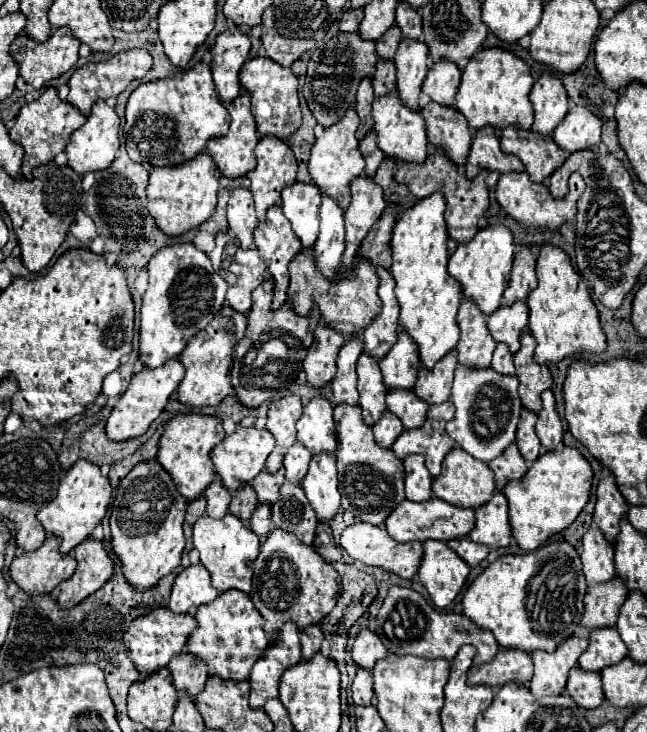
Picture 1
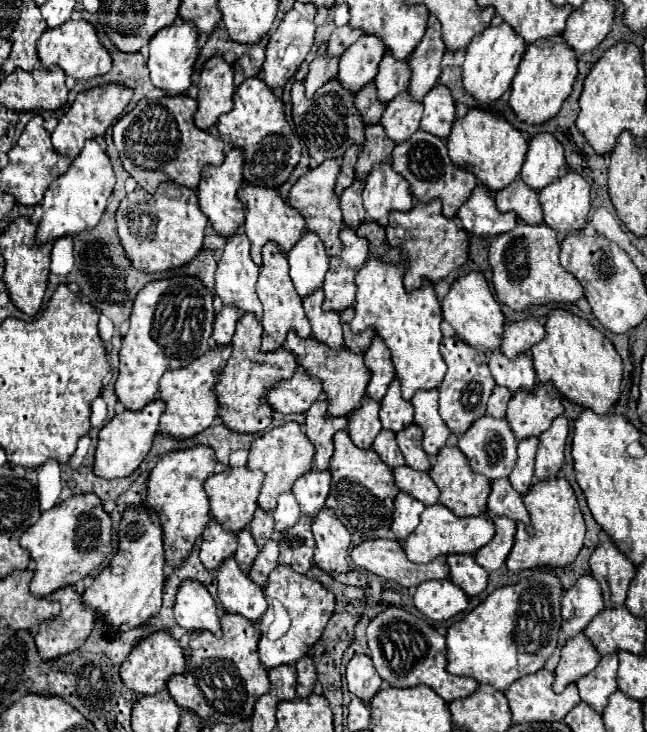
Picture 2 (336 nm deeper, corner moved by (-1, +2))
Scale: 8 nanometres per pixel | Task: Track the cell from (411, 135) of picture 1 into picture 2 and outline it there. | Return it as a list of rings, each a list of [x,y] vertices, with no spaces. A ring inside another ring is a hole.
[[[392,161],[374,165],[372,173],[366,177],[362,199],[368,217],[382,225],[388,223],[388,213],[392,209],[408,211],[414,205],[408,181],[404,181],[404,177],[398,177],[398,173],[392,169]]]

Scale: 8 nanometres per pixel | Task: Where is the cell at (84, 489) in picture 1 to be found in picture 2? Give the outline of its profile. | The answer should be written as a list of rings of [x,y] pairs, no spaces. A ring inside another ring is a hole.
[[[94,493],[72,495],[70,499],[42,511],[40,519],[20,537],[20,545],[26,547],[36,561],[34,579],[30,591],[40,597],[48,597],[52,591],[74,585],[96,569],[112,553],[112,523],[104,511],[100,497]]]

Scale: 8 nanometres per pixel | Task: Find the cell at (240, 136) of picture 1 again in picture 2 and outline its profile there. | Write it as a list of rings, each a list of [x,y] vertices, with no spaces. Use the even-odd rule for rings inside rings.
[[[230,149],[222,165],[206,165],[198,185],[198,201],[202,213],[210,219],[212,227],[222,235],[232,235],[240,223],[244,223],[244,205],[238,199],[238,189],[242,185],[240,169],[244,167],[244,153],[240,149]]]

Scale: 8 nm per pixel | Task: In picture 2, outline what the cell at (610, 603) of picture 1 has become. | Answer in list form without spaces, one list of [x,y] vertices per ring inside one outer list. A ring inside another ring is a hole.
[[[580,633],[580,637],[572,637],[572,641],[566,641],[562,645],[562,657],[556,667],[556,681],[552,689],[556,693],[562,693],[568,683],[578,681],[580,677],[590,673],[600,659],[600,653],[596,653],[596,649],[588,645],[584,633]]]

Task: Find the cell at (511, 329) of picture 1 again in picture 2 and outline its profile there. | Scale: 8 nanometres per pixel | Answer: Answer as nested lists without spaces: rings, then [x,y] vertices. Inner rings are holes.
[[[502,351],[488,355],[488,367],[498,385],[506,385],[512,393],[518,389],[532,389],[536,385],[536,371],[532,365],[532,357],[528,353],[520,353],[516,361],[504,357]]]

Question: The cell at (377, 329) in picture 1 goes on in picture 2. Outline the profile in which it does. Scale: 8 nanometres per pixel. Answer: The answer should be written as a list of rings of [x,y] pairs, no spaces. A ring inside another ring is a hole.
[[[374,337],[368,351],[364,353],[366,367],[372,371],[372,379],[368,383],[366,395],[372,397],[374,401],[382,401],[390,381],[394,379],[394,369],[392,369],[392,357],[388,357],[388,347],[380,337]]]

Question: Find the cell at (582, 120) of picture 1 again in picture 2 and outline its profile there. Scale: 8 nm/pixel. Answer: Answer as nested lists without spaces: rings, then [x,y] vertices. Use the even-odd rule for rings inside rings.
[[[568,167],[562,177],[540,191],[540,203],[544,209],[544,223],[560,235],[568,235],[586,225],[590,211],[590,183]]]

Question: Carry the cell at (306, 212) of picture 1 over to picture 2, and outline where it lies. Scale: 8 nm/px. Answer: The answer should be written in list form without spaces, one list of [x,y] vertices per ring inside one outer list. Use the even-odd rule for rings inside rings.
[[[304,229],[300,241],[296,241],[296,245],[288,251],[288,263],[290,277],[300,297],[306,297],[322,287],[328,271],[328,253],[316,233]]]

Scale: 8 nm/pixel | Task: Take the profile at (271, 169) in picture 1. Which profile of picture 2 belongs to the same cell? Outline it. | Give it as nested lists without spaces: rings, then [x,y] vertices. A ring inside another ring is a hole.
[[[242,185],[238,191],[238,197],[246,211],[246,235],[252,243],[250,253],[252,253],[252,259],[256,261],[256,265],[262,265],[260,251],[268,241],[276,241],[284,253],[298,241],[298,237],[304,229],[304,217],[300,217],[300,213],[296,209],[292,209],[286,199],[282,199],[278,189],[268,189],[268,187],[260,187],[260,185]]]

